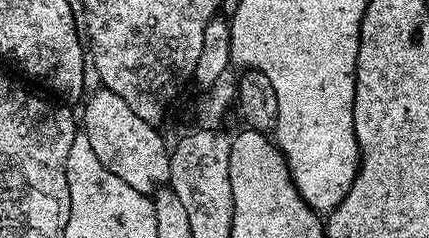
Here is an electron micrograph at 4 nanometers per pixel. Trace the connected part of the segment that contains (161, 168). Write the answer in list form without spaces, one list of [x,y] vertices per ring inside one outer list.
[[[107,89],[100,93],[100,99],[92,99],[85,105],[84,119],[82,115],[82,133],[90,141],[94,157],[98,157],[114,177],[122,177],[130,189],[152,193],[165,186],[170,173],[169,144],[164,144],[163,137],[156,132],[157,128],[142,121],[142,117],[122,101],[122,97]]]

